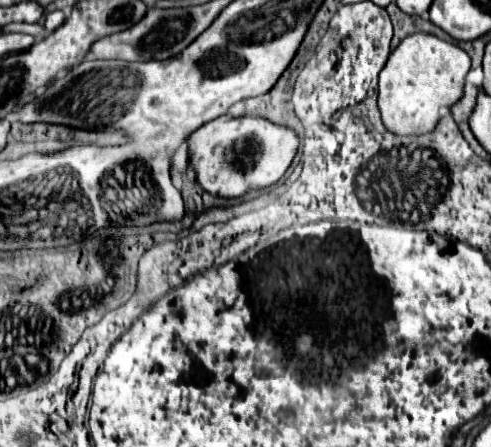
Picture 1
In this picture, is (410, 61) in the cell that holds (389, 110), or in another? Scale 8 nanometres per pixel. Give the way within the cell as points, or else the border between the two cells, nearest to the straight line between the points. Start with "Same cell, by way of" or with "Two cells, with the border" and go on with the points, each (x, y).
Same cell, by way of (402, 86)

